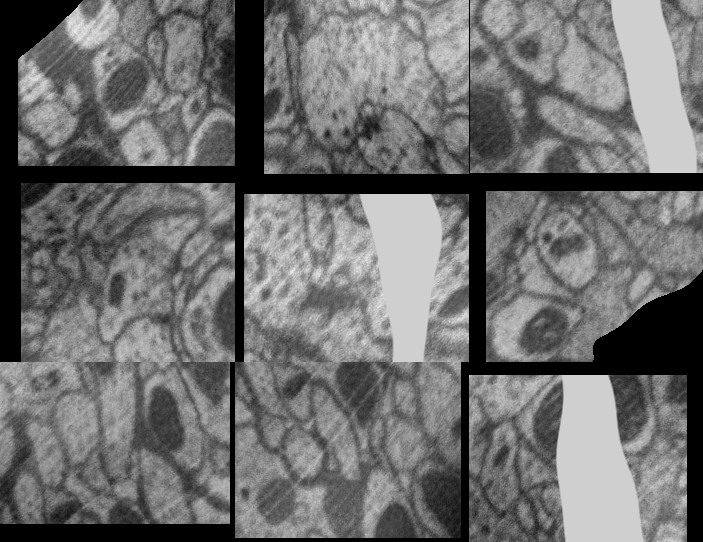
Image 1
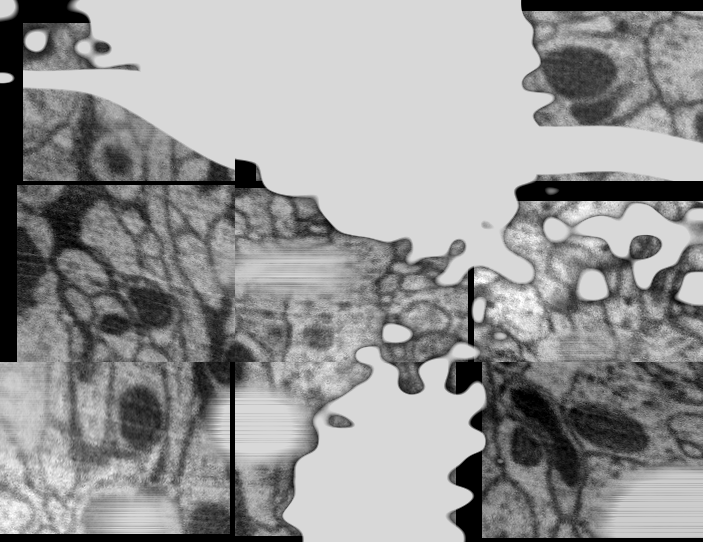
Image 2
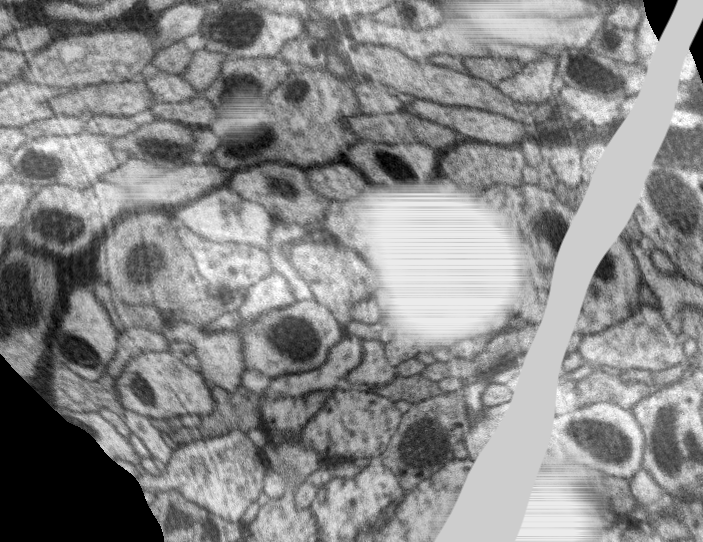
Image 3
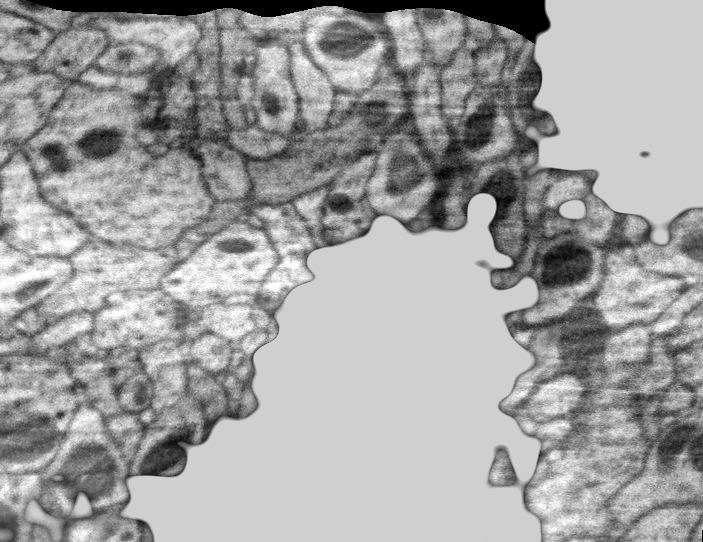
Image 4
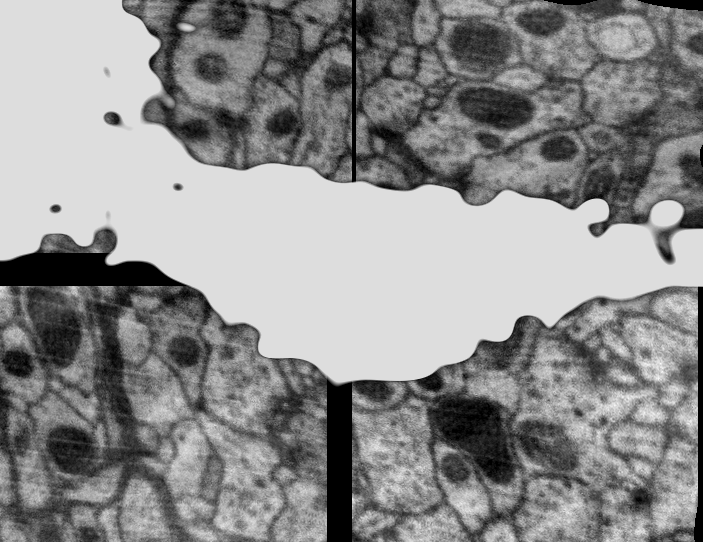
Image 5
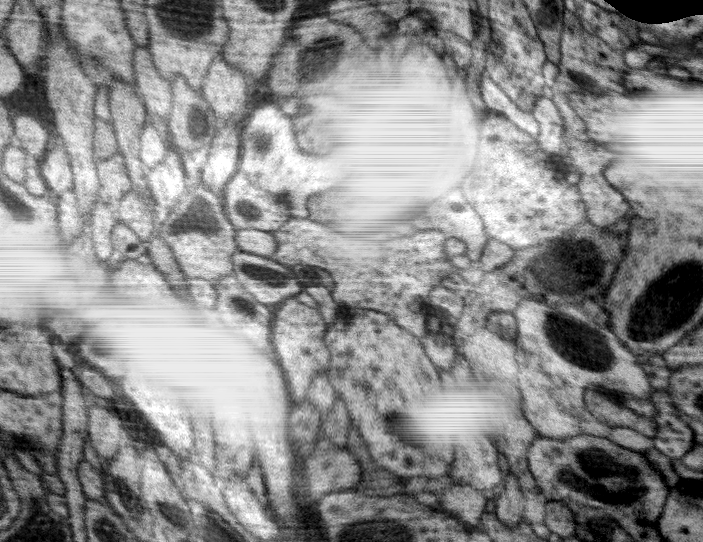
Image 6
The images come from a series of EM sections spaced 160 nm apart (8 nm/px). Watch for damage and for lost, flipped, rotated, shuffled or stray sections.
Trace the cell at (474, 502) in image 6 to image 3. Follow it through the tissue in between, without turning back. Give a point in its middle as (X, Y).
(670, 295)

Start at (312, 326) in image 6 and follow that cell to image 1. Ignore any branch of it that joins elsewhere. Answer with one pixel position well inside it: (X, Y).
(169, 409)

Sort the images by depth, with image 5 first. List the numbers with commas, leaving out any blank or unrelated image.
5, 2, 4, 1, 3, 6

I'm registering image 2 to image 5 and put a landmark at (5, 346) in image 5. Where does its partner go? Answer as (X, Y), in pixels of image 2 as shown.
(96, 309)

